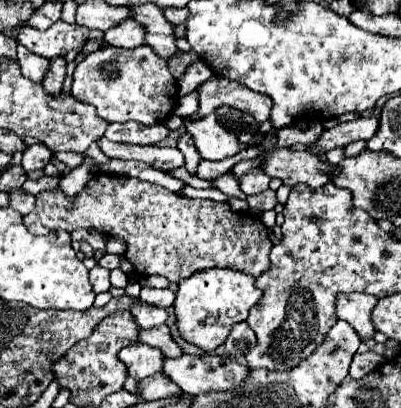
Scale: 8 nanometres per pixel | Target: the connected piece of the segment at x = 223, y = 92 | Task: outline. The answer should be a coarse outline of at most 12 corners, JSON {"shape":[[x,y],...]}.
{"shape":[[225,76],[199,86],[199,112],[219,106],[247,112],[261,124],[273,108],[257,94]]}

